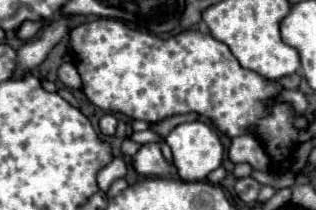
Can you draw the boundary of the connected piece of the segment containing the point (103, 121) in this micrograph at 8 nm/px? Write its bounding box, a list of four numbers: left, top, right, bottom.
[100,114,118,136]

